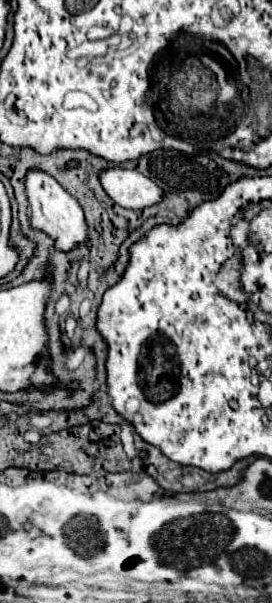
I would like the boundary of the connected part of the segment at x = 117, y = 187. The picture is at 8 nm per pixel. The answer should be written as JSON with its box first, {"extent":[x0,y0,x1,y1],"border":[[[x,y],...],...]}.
{"extent":[99,167,161,209],"border":[[[107,167],[99,173],[101,187],[121,207],[143,209],[161,201],[161,189],[135,169]]]}

